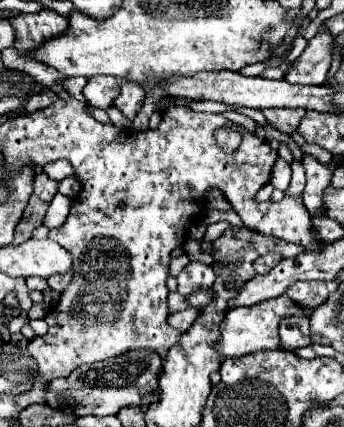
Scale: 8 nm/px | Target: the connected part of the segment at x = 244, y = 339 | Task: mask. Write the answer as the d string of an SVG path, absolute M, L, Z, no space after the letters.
M287 295L257 303L253 307L229 309L225 313L225 319L219 325L221 339L217 341L217 345L213 345L213 349L217 349L221 359L239 359L239 357L245 357L249 353L263 351L263 349L279 349L279 333L277 333L279 321L283 317L293 315L295 311L297 311L297 305L293 301L289 301Z

